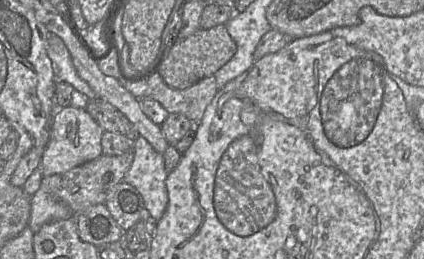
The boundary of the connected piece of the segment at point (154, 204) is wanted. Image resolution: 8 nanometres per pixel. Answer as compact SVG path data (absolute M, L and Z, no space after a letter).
M142 136L134 142L133 162L123 178L141 194L144 207L159 220L168 206L168 192L163 155L157 152Z

